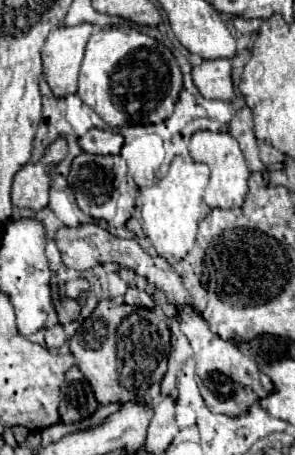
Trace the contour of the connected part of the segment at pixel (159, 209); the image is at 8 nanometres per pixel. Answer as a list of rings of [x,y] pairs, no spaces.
[[[175,157],[169,173],[151,187],[141,189],[141,219],[143,231],[149,237],[155,251],[165,257],[171,265],[179,263],[193,247],[197,235],[197,223],[207,216],[212,207],[203,203],[203,193],[211,181],[211,169],[205,163]]]

